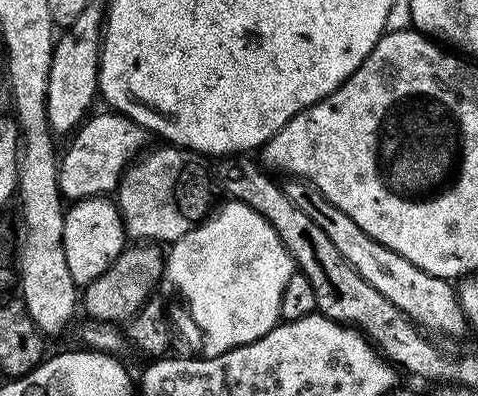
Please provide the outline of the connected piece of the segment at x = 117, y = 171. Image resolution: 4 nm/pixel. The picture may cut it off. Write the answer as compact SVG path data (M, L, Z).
M112 110L104 111L99 113L98 116L96 114L90 115L72 133L71 139L73 141L66 146L65 152L63 148L63 151L60 153L57 165L57 186L66 201L76 202L85 200L88 196L112 193L116 189L117 181L125 173L125 169L133 163L138 153L150 143L150 141L148 142L148 140L151 140L150 133L146 132L143 126L139 126L134 120L121 115L119 112Z

